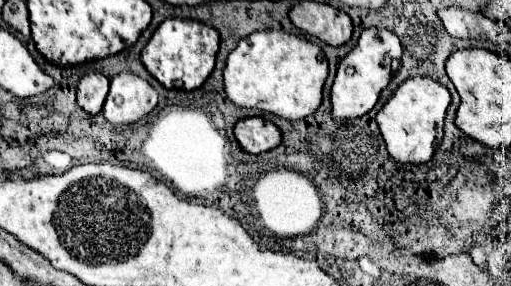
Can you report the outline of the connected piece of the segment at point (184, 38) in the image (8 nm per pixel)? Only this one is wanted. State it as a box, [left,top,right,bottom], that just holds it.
[141,20,219,90]

